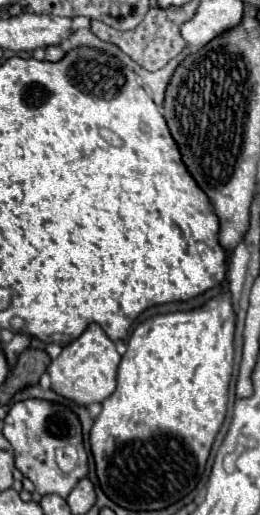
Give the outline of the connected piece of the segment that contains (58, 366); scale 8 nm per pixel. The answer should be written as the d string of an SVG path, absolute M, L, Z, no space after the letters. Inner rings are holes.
M90 323L78 339L62 347L60 357L50 363L48 373L52 377L52 389L58 395L72 399L80 405L90 405L90 403L102 403L106 397L112 395L112 391L116 389L118 365L120 365L120 353L116 351L114 341L102 331L98 323Z

